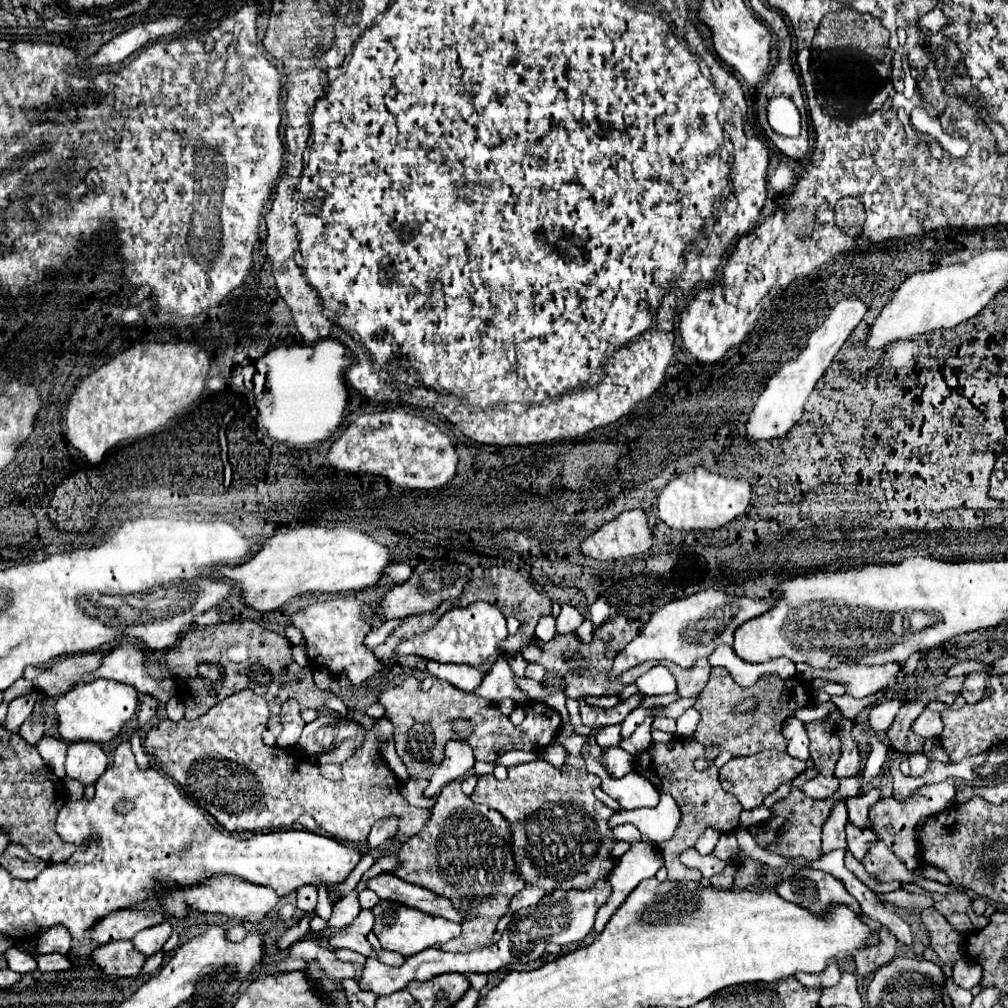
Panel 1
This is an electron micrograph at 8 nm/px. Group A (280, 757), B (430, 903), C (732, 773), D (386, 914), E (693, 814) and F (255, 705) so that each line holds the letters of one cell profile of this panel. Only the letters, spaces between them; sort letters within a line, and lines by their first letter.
A F
B
C
D
E

